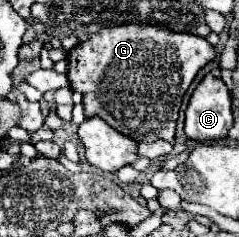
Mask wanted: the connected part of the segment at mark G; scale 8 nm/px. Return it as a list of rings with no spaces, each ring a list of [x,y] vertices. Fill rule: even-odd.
[[[121,24],[113,28],[103,28],[93,34],[91,40],[77,44],[67,54],[69,62],[69,82],[71,88],[83,94],[85,116],[99,116],[117,132],[133,138],[135,142],[155,142],[167,140],[173,142],[177,112],[181,108],[183,94],[193,82],[195,74],[215,58],[213,46],[199,36],[193,34],[177,34],[167,28],[151,26],[151,24]]]

